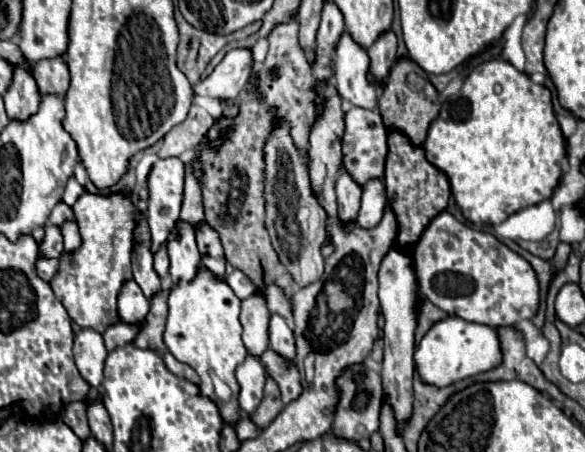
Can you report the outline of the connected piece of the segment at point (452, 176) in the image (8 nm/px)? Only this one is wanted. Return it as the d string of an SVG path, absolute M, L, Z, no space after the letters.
M491 58L479 64L465 78L461 90L441 104L439 118L431 124L423 148L427 162L447 174L453 198L463 216L473 224L483 222L493 226L521 208L547 200L559 186L563 174L561 162L567 156L549 90L543 84L535 84L525 72L519 72L503 58Z

